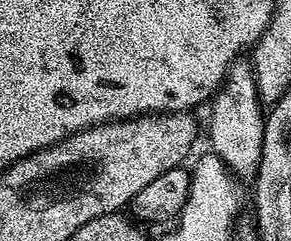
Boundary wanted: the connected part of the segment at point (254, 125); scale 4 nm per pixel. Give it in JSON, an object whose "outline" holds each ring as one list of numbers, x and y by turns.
{"outline":[[238,59,227,71,225,82,212,98,213,110,209,113,209,145,234,178,252,179,257,175,259,159,263,151,265,113,261,98,257,95,257,84,253,66,248,60]]}

